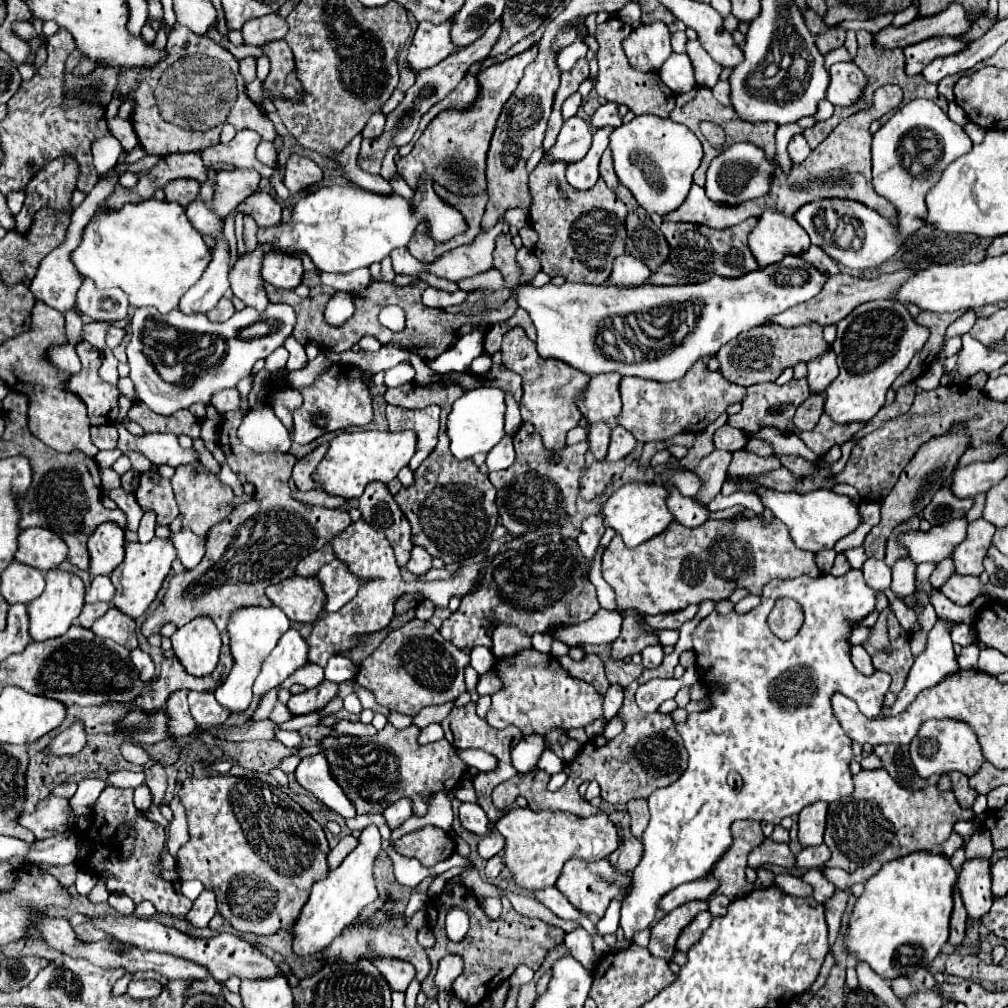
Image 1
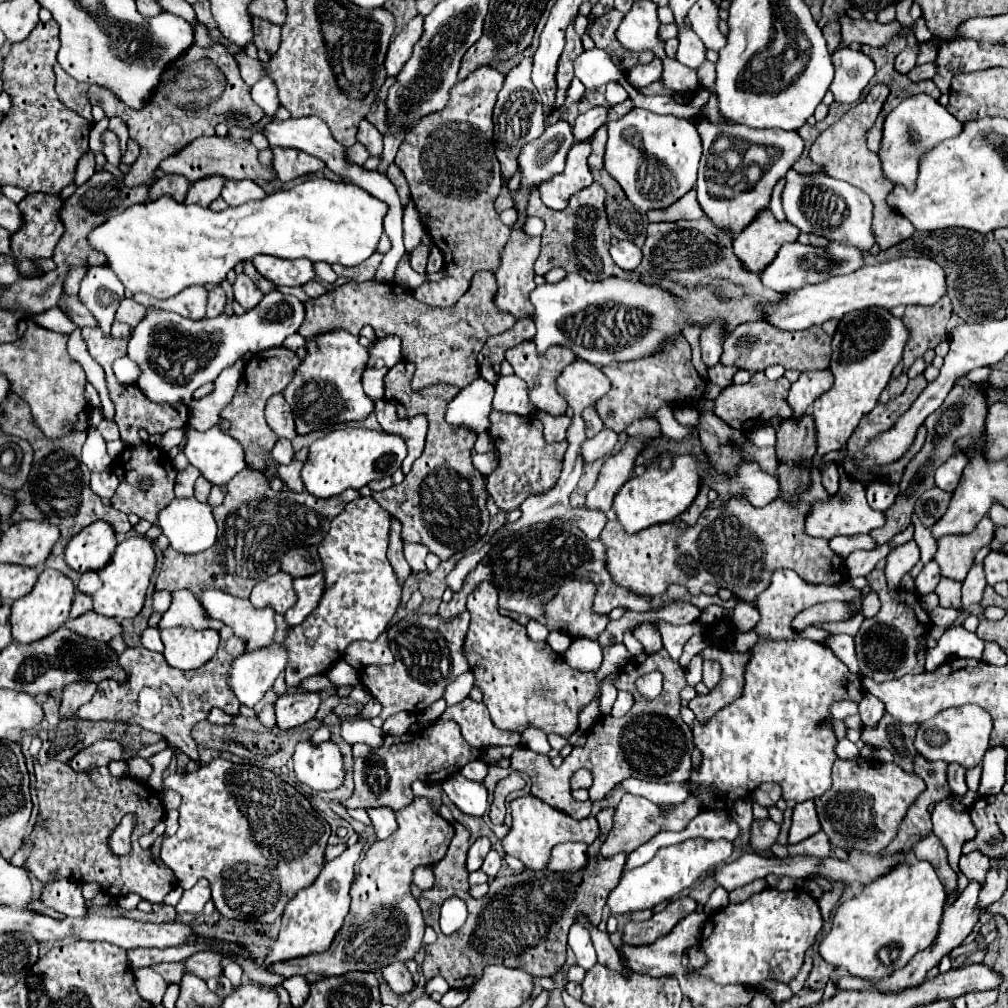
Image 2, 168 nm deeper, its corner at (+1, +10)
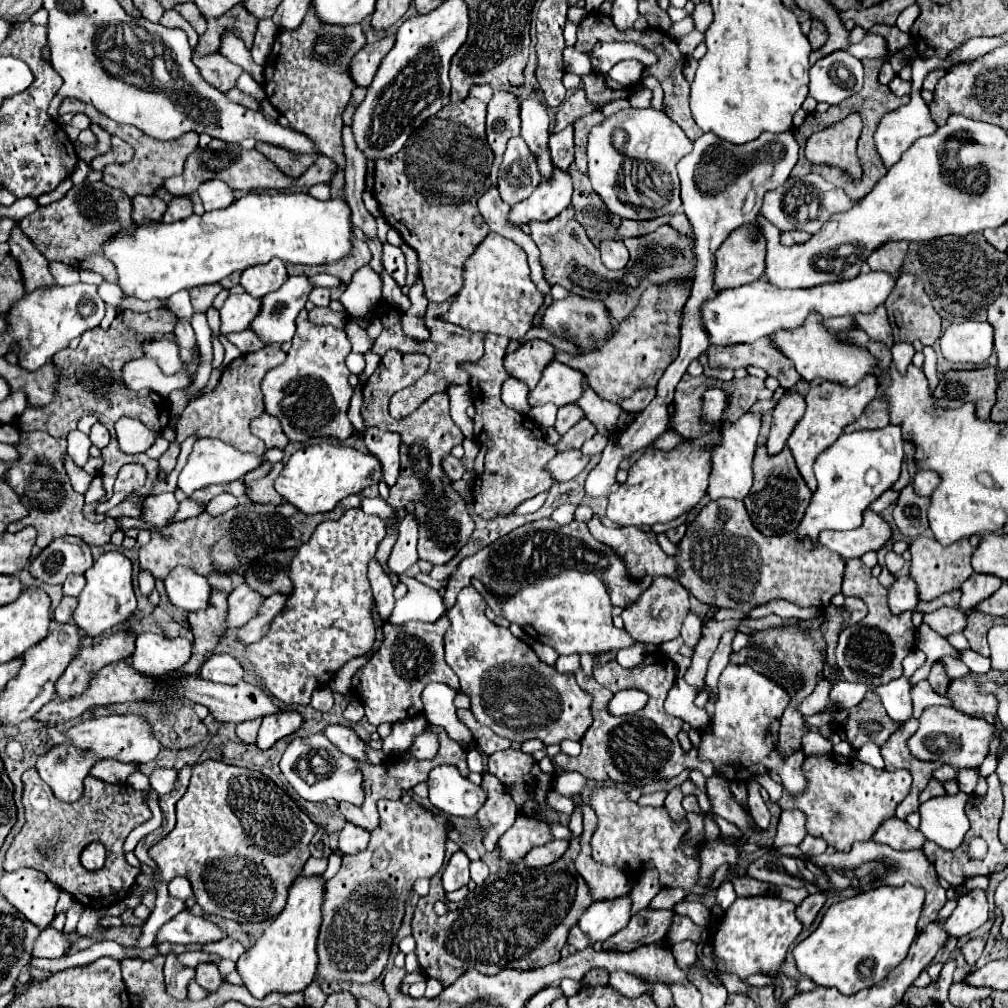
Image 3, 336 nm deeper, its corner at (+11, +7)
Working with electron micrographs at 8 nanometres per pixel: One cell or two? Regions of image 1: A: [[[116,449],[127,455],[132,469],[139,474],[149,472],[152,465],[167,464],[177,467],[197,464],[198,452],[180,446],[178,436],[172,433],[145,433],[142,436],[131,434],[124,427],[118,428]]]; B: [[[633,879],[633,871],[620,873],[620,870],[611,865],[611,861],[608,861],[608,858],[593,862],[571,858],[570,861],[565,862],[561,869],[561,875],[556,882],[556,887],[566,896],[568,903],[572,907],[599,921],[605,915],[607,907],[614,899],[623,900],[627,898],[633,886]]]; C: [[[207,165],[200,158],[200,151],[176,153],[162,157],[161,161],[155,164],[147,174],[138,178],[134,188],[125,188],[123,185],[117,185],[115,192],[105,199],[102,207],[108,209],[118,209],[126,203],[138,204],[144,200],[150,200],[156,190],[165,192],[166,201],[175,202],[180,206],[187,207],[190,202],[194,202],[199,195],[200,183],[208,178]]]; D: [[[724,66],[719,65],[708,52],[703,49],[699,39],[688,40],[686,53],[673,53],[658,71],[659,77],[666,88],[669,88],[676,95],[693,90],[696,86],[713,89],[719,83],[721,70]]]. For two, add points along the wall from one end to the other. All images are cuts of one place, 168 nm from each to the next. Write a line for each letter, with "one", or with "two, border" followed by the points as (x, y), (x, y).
A: two, border (126, 454), (129, 451), (140, 451), (153, 464)
B: one
C: two, border (199, 183), (194, 178), (180, 177), (171, 179), (164, 188)
D: two, border (685, 53), (690, 57), (693, 66), (693, 77), (697, 85)

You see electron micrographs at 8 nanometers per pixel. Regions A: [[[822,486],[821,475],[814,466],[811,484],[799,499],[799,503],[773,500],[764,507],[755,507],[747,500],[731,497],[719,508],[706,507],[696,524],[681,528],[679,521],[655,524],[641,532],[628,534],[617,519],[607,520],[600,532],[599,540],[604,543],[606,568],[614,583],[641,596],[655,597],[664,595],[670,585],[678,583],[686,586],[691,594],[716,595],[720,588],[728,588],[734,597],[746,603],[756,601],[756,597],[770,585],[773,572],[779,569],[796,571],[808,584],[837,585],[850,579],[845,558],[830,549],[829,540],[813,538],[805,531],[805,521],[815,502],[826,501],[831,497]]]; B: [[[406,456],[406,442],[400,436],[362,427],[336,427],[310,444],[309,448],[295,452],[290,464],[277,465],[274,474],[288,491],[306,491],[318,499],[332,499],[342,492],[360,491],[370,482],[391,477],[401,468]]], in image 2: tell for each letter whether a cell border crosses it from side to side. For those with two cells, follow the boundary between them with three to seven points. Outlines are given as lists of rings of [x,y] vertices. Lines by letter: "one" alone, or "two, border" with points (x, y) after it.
A: one
B: two, border (307, 448), (307, 455), (299, 472), (299, 477), (305, 490)

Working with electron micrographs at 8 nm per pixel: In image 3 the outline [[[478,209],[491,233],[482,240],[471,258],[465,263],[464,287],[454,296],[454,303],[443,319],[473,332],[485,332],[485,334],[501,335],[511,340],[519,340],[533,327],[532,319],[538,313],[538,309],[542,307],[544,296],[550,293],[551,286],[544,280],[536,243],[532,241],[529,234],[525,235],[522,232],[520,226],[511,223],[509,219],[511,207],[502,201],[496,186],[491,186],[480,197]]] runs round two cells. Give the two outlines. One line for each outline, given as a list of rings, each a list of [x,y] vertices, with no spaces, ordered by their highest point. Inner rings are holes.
[[[491,186],[480,197],[480,200],[478,200],[478,209],[491,232],[495,232],[498,235],[502,235],[502,237],[506,237],[506,239],[514,241],[514,243],[517,243],[517,245],[520,245],[526,251],[530,278],[532,278],[532,281],[534,281],[534,284],[542,292],[543,296],[548,295],[551,286],[543,277],[543,267],[539,261],[539,249],[529,234],[525,235],[522,229],[520,229],[520,226],[511,223],[509,219],[511,207],[502,201],[496,186]]]
[[[491,232],[464,267],[464,287],[454,296],[454,303],[443,319],[473,332],[522,339],[533,327],[532,319],[544,303],[542,292],[530,278],[526,251],[514,241]]]

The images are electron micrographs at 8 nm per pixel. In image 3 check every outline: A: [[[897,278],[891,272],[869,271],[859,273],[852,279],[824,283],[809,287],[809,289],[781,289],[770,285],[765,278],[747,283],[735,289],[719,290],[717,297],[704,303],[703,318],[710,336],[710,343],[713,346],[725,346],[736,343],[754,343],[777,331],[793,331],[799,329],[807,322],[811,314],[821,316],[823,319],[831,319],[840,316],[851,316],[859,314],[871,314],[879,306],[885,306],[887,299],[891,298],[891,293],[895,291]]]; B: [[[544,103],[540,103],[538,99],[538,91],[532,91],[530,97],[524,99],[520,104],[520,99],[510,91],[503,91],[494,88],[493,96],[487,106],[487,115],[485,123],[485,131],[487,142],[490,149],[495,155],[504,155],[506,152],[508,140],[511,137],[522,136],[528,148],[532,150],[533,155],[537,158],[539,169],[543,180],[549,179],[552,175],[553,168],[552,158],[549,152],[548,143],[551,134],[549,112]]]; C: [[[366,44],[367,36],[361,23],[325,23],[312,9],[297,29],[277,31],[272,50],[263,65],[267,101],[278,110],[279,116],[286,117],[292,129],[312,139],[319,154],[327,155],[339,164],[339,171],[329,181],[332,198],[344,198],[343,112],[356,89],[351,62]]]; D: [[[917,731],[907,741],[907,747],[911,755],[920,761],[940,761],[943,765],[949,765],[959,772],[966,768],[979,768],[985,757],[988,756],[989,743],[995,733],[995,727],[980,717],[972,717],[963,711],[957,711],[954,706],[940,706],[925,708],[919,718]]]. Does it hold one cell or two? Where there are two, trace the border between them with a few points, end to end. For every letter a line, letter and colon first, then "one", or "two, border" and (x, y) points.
A: one
B: two, border (520, 104), (520, 120), (520, 135)
C: one
D: one

